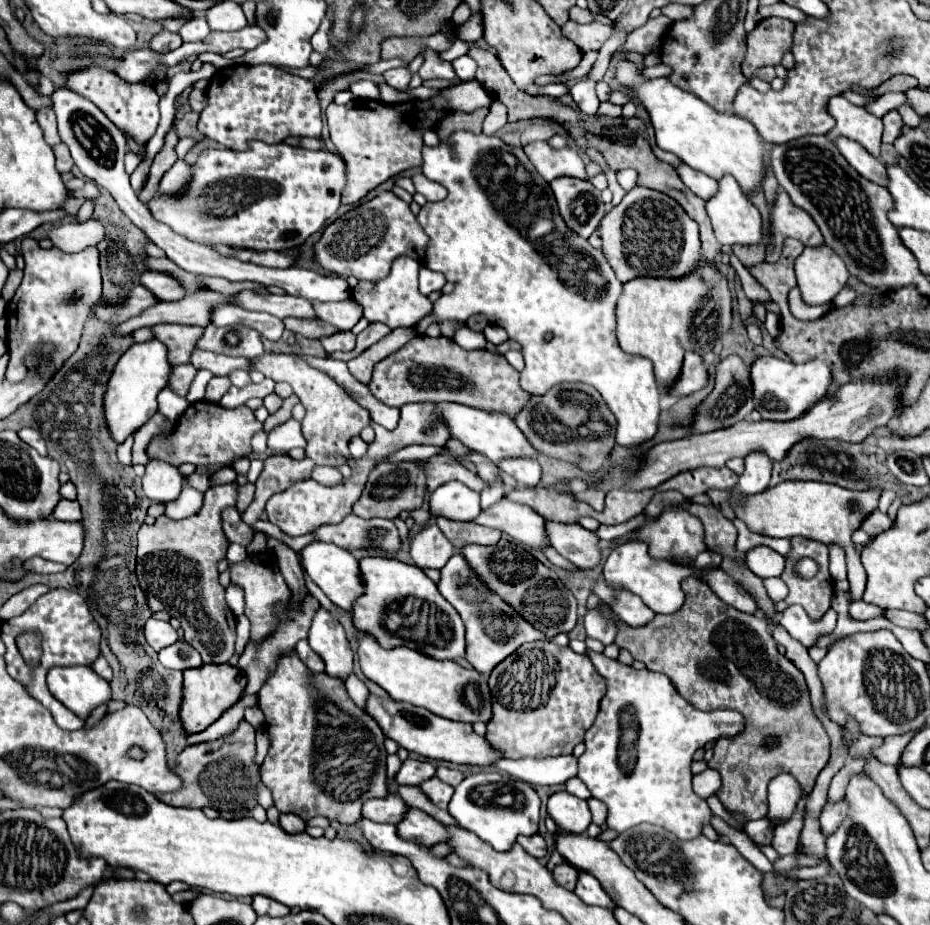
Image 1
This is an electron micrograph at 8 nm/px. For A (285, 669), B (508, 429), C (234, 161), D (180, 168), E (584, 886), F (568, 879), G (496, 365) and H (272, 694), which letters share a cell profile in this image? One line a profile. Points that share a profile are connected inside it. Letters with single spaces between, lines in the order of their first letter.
A H
B
C
D
E
F
G

